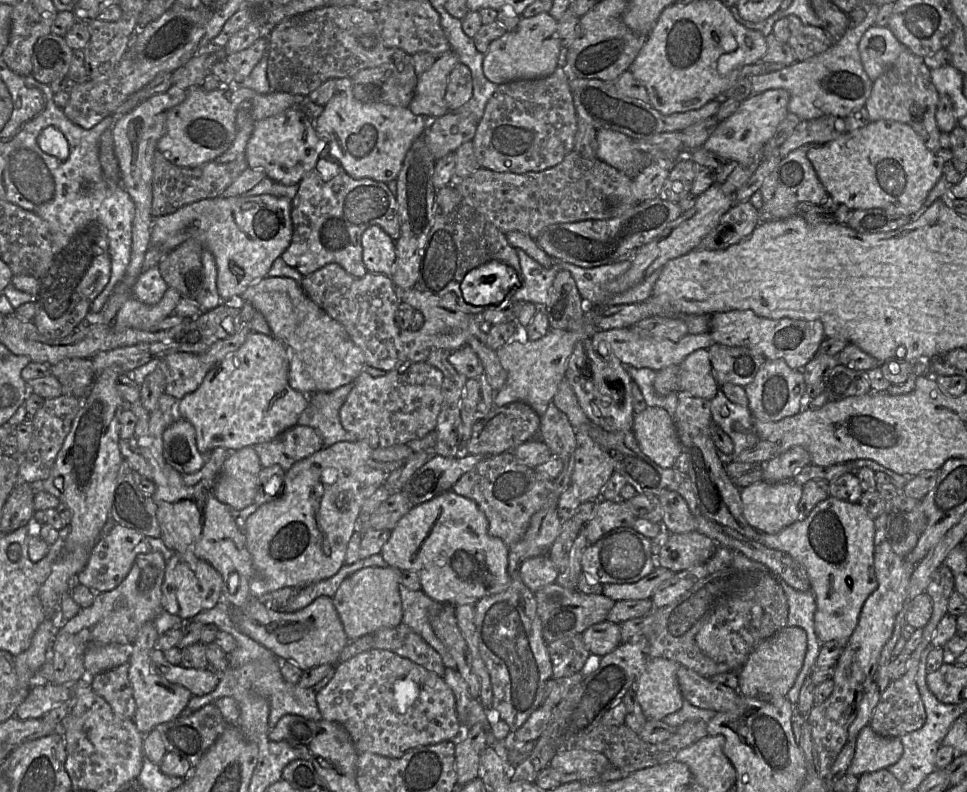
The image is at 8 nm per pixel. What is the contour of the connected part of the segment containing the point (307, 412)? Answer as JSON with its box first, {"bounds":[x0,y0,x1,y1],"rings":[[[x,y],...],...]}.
{"bounds":[297,382,357,448],"rings":[[[351,382],[331,392],[311,394],[309,404],[300,414],[297,424],[316,430],[325,448],[337,442],[357,441],[357,436],[346,431],[340,421],[340,409],[353,387],[354,382]]]}

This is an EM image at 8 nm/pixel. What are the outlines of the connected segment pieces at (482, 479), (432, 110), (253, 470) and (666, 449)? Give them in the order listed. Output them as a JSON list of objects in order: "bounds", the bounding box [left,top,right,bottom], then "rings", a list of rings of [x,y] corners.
[{"bounds":[451,451,560,548],"rings":[[[506,451],[498,455],[486,456],[470,471],[463,474],[451,490],[476,502],[487,517],[489,535],[500,538],[510,548],[524,536],[529,527],[531,517],[537,511],[543,507],[557,508],[560,495],[555,493],[553,481],[541,479],[533,468],[521,464],[513,452]]]},{"bounds":[408,49,458,118],"rings":[[[450,49],[436,57],[433,66],[418,76],[416,90],[408,107],[414,115],[438,118],[449,111],[445,93],[449,75],[458,63],[456,53]]]},{"bounds":[213,446,261,510],"rings":[[[253,446],[230,452],[213,486],[215,498],[231,510],[242,510],[251,505],[261,470]]]},{"bounds":[632,407,684,468],"rings":[[[646,407],[634,414],[632,428],[641,451],[662,468],[672,468],[684,451],[669,413],[660,407]]]}]

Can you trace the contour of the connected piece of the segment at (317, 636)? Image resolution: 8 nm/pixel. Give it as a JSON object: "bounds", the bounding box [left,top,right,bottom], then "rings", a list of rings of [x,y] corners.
{"bounds":[230,596,350,670],"rings":[[[321,596],[305,608],[285,612],[265,606],[250,597],[241,607],[230,607],[230,618],[244,634],[270,650],[280,661],[291,661],[301,670],[323,664],[336,665],[343,648],[350,642],[333,604],[333,599]]]}

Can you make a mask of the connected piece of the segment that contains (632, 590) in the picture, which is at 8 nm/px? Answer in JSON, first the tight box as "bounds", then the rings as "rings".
{"bounds":[602,566,675,601],"rings":[[[657,566],[650,574],[629,584],[603,584],[602,594],[614,601],[651,598],[655,590],[675,572]]]}

